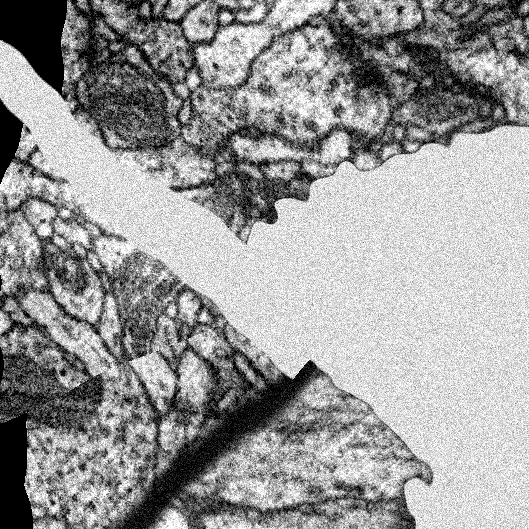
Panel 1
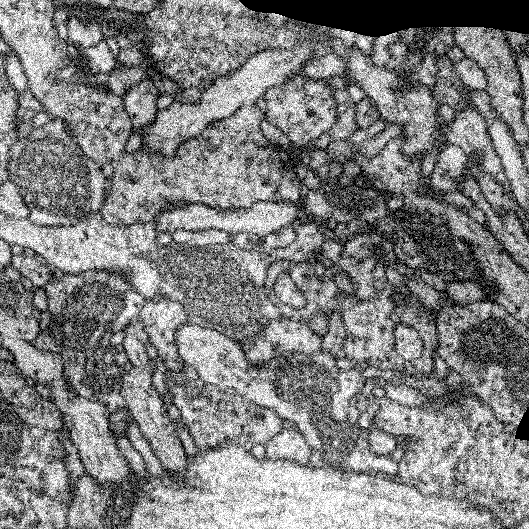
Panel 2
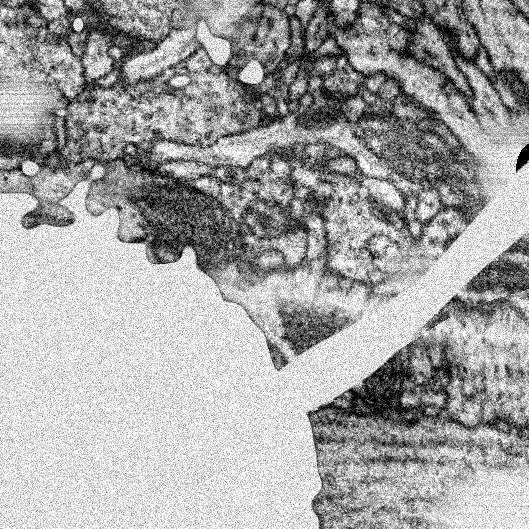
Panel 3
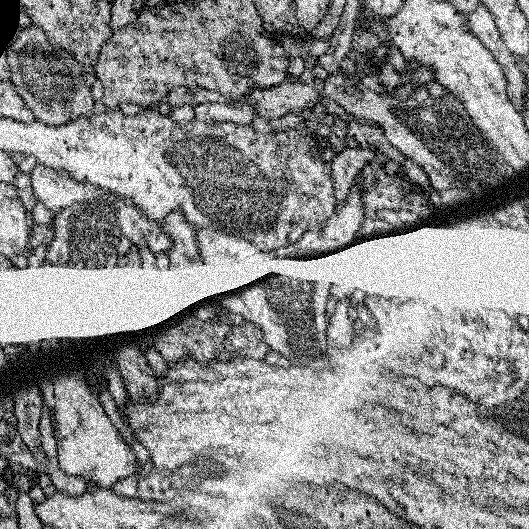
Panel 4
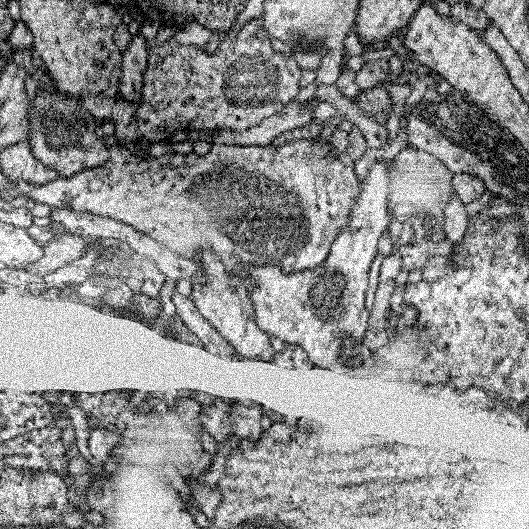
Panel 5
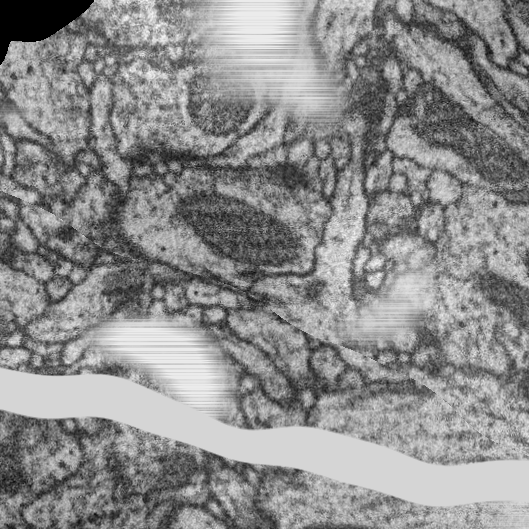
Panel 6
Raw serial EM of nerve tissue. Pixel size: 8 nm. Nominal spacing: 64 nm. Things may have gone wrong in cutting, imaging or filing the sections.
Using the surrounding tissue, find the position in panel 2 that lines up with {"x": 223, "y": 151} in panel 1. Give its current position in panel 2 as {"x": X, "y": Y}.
{"x": 138, "y": 226}

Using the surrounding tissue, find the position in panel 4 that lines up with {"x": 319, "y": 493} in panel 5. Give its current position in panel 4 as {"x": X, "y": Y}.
{"x": 283, "y": 427}

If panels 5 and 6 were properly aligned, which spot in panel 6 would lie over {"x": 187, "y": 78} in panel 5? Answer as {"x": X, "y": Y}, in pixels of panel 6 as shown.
{"x": 156, "y": 98}

